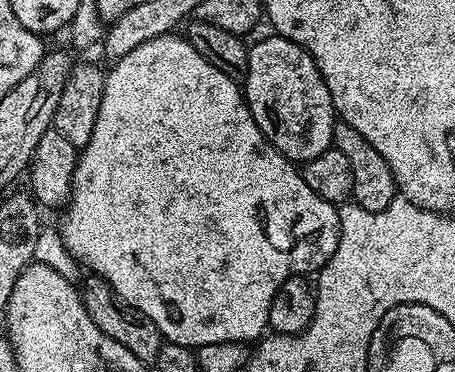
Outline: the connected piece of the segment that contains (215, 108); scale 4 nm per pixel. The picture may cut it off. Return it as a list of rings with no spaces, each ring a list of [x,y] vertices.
[[[175,32],[162,34],[145,44],[137,44],[133,52],[118,58],[112,65],[115,67],[106,71],[105,96],[101,96],[97,125],[93,127],[89,144],[79,150],[79,163],[71,181],[71,197],[62,215],[64,246],[81,267],[104,278],[121,300],[137,308],[137,312],[145,312],[145,316],[157,324],[166,341],[192,348],[222,342],[251,344],[262,339],[268,329],[269,308],[273,296],[277,296],[277,288],[281,288],[285,280],[310,275],[310,270],[311,273],[319,271],[329,256],[337,252],[339,212],[336,203],[321,200],[321,196],[305,184],[300,167],[286,158],[263,135],[261,128],[257,128],[257,120],[253,120],[253,112],[249,112],[240,83],[205,60],[186,37],[178,38],[177,35]]]

